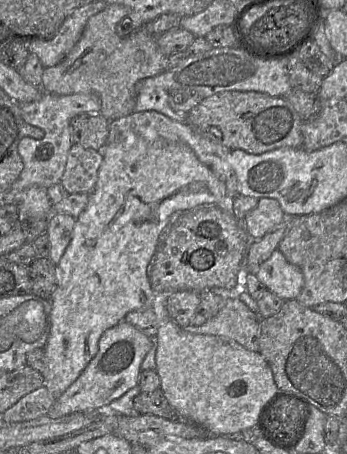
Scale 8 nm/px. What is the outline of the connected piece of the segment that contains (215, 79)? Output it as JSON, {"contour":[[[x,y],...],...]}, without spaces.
{"contour":[[[236,47],[212,48],[209,51],[188,57],[182,64],[162,73],[141,80],[136,92],[151,92],[162,88],[196,92],[202,99],[224,91],[256,91],[273,97],[285,97],[293,90],[287,70],[287,58],[282,60],[261,60]]]}

